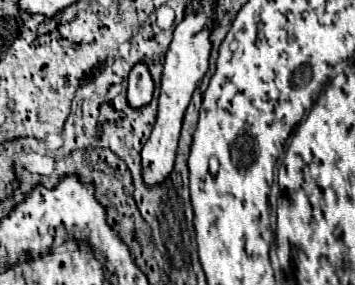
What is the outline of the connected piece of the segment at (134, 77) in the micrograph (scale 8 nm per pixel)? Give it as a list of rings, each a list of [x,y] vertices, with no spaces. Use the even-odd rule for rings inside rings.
[[[144,62],[134,64],[128,76],[128,102],[134,108],[140,108],[152,100],[154,92],[154,80],[150,76],[150,70]]]

